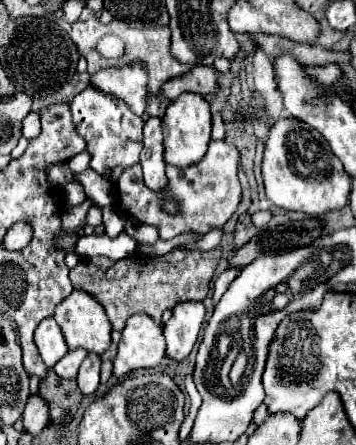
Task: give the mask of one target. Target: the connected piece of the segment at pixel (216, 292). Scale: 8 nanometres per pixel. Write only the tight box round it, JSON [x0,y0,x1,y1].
[213,268,239,304]

